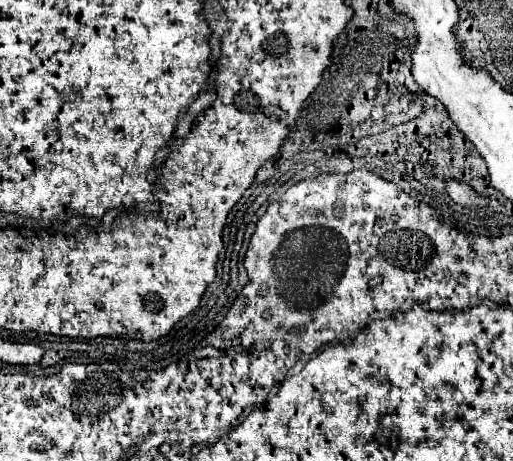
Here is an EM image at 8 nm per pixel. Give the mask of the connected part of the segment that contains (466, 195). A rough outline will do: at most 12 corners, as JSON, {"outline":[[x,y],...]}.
{"outline":[[446,181],[448,195],[460,205],[486,205],[466,183]]}

